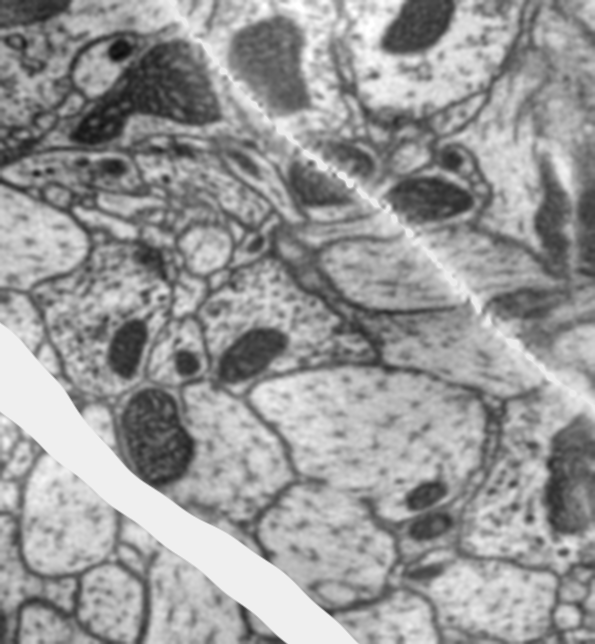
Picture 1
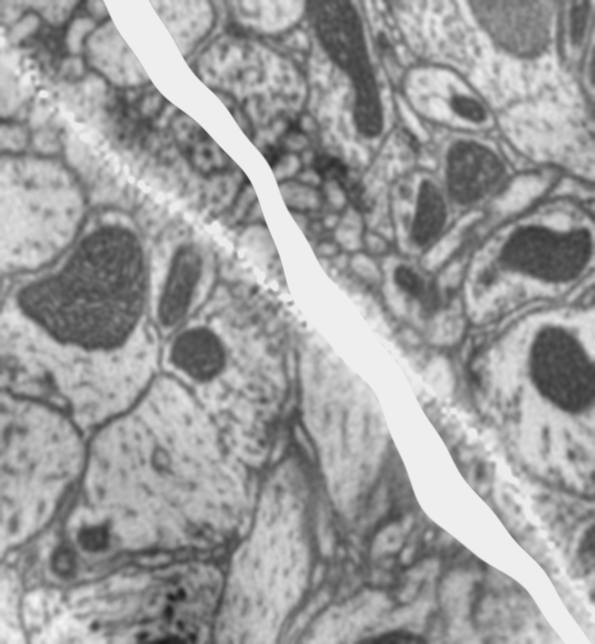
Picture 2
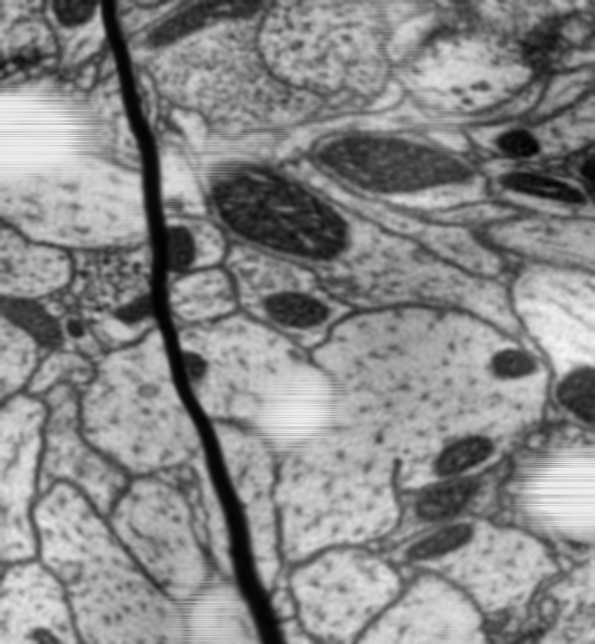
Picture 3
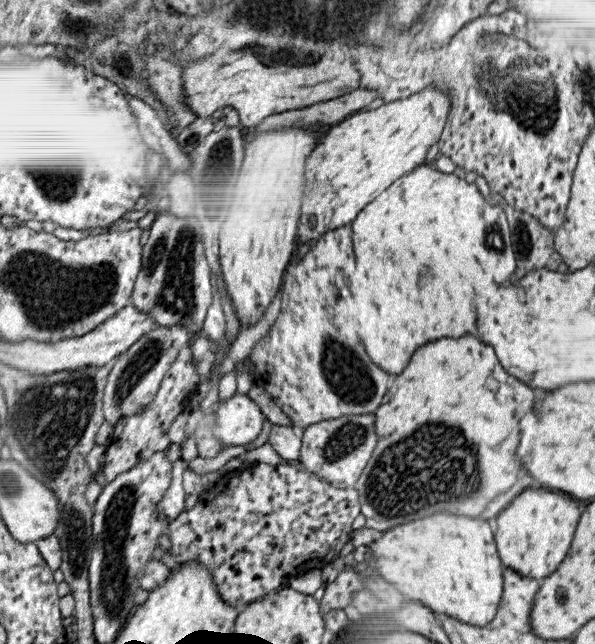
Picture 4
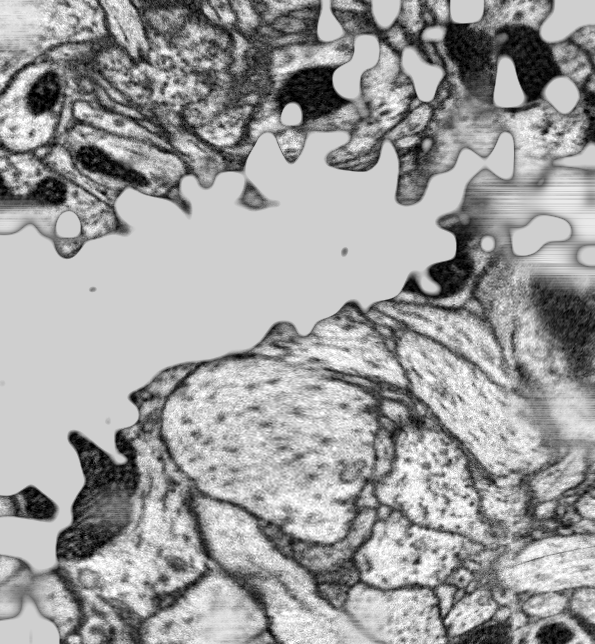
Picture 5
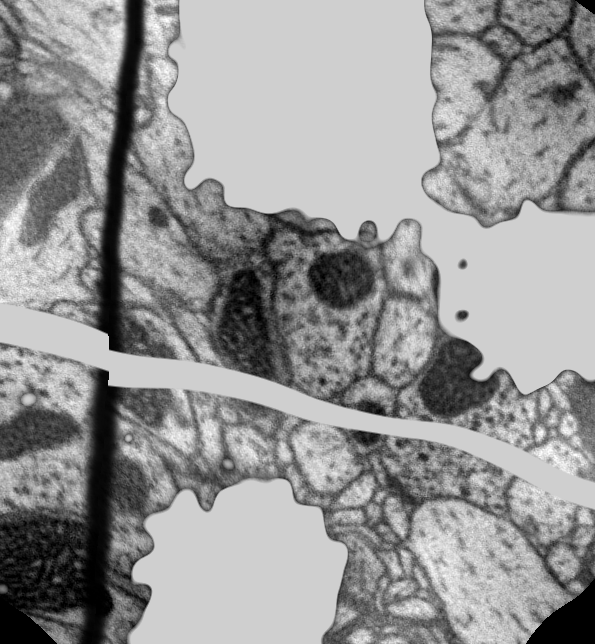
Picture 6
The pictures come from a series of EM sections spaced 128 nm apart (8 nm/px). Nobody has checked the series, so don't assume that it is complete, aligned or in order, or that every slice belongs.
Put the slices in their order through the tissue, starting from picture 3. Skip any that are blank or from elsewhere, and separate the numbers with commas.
3, 6, 1, 4, 2, 5

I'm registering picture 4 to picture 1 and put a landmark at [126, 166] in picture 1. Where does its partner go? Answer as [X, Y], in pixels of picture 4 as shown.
[120, 498]

